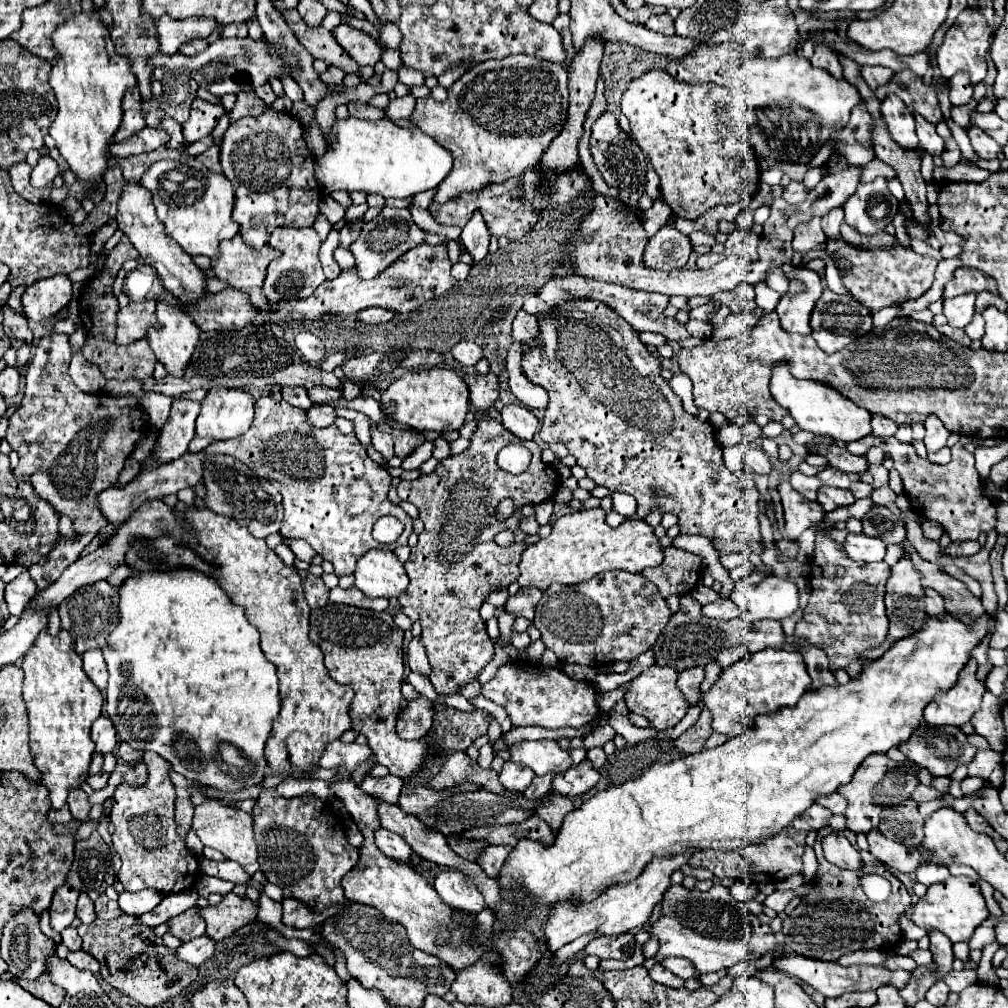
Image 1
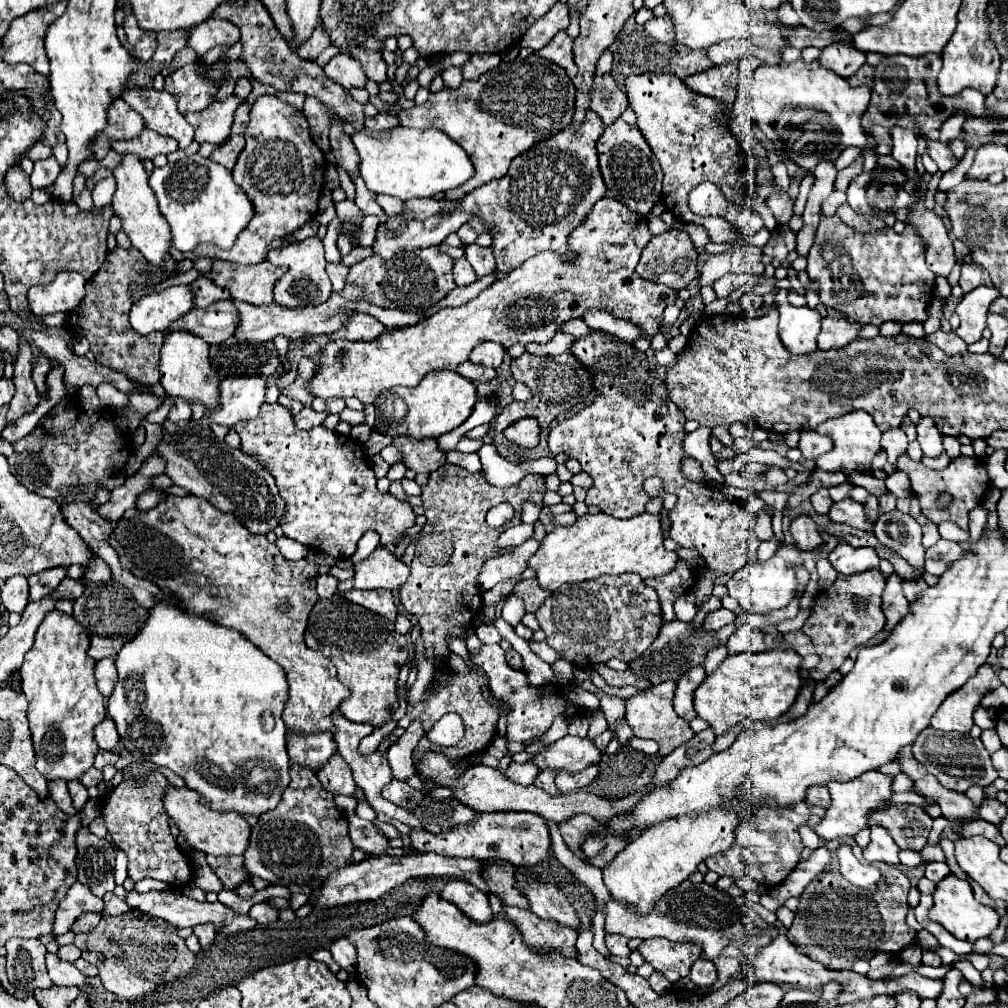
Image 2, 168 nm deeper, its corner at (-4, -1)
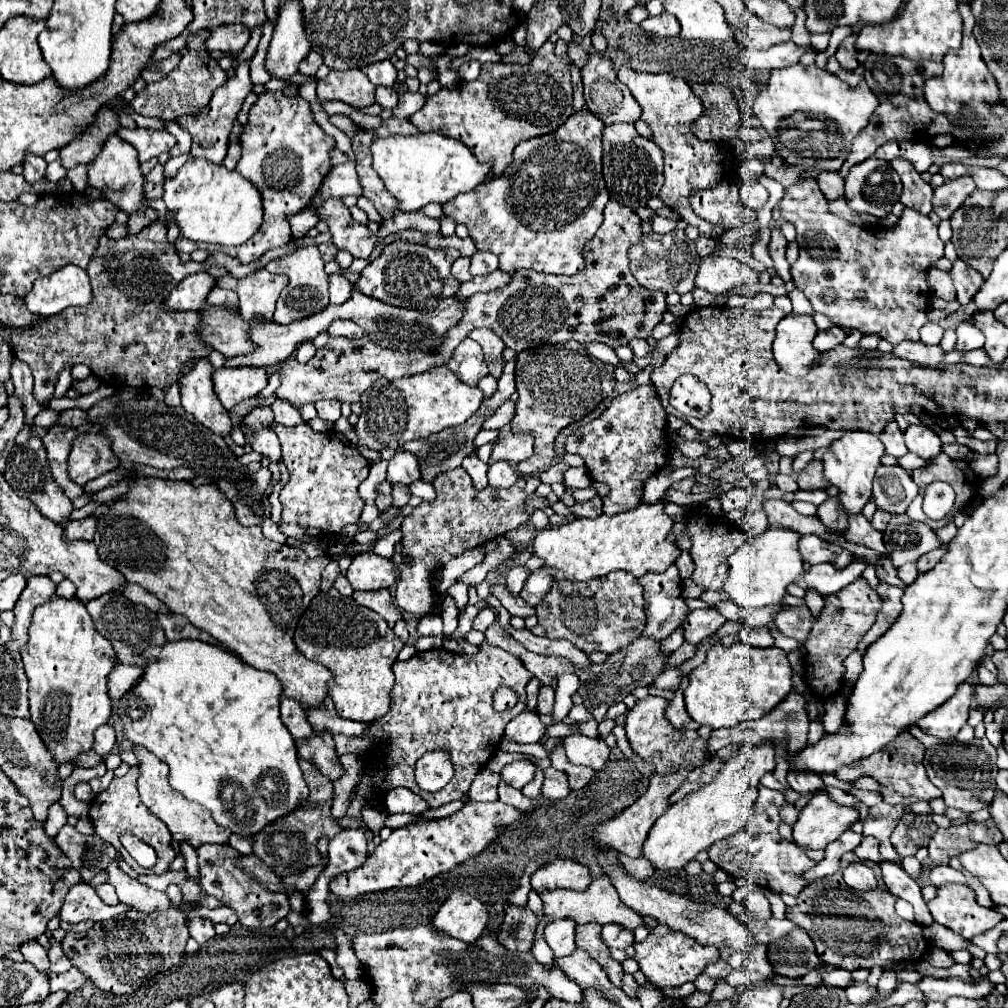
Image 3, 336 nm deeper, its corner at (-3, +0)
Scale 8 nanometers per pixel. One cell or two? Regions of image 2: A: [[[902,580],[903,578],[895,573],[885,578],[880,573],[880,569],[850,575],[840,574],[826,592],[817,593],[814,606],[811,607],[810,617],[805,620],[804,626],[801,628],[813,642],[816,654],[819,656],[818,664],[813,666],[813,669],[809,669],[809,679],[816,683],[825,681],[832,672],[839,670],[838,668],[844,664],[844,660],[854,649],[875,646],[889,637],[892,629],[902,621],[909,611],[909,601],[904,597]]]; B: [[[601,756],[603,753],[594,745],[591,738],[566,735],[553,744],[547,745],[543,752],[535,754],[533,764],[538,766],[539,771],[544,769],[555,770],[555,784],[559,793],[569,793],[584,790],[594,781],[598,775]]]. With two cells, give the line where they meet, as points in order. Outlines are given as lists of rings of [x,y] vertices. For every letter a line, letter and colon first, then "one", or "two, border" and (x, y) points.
A: two, border (886, 578), (880, 596), (880, 607), (885, 623), (882, 629), (866, 641), (863, 646)
B: two, border (598, 765), (591, 764), (579, 771), (573, 772), (565, 769), (558, 769), (556, 771)

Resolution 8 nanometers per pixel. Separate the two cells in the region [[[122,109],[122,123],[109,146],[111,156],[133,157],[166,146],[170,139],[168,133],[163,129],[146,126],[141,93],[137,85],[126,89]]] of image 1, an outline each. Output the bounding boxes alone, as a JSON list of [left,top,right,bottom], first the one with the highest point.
[[111,85,146,143],[109,126,169,158]]

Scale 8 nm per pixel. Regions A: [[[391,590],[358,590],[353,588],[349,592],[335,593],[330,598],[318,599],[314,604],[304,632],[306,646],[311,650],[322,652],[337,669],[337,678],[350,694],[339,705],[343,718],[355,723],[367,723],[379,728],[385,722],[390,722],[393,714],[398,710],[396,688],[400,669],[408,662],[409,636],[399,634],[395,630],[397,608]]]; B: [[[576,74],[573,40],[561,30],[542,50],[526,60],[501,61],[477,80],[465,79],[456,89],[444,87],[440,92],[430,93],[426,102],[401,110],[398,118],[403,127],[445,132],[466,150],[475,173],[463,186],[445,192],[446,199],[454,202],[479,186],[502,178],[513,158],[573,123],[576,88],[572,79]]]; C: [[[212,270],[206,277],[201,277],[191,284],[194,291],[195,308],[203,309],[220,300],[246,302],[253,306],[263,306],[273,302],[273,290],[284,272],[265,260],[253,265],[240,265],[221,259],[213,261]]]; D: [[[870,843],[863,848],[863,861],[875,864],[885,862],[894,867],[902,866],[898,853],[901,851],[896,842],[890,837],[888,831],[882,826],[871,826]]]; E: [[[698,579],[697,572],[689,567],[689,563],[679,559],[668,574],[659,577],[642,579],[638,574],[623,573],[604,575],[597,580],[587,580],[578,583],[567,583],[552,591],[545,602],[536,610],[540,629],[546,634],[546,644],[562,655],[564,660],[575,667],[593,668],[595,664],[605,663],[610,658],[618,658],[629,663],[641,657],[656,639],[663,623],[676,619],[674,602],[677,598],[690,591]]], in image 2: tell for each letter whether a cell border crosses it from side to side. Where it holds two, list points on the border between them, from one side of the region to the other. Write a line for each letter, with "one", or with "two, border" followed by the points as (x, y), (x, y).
A: two, border (341, 593), (342, 596), (350, 601), (381, 614), (394, 623)
B: two, border (536, 54), (557, 63), (571, 79)
C: two, border (206, 276), (217, 285), (224, 287), (229, 292), (231, 298)
D: one
E: two, border (643, 579), (657, 593), (661, 620), (663, 622)

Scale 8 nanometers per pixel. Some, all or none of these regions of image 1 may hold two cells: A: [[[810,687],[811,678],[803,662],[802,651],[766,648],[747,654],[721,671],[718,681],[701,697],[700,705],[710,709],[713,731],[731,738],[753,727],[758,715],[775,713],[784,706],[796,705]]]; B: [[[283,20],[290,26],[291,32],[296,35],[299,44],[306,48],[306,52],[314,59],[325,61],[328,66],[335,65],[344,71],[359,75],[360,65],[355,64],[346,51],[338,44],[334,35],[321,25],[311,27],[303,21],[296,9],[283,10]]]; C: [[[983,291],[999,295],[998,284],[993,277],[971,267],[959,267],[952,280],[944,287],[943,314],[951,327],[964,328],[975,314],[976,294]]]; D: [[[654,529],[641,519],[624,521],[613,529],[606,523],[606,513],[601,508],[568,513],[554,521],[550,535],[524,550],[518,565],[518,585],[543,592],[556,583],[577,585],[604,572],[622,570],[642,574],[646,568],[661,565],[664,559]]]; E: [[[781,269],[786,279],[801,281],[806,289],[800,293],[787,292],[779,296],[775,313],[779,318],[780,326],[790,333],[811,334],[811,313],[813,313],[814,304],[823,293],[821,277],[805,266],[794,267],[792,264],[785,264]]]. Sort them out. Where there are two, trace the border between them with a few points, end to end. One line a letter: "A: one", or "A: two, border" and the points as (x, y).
A: one
B: one
C: two, border (975, 294), (973, 292), (966, 292), (943, 298)
D: one
E: one

